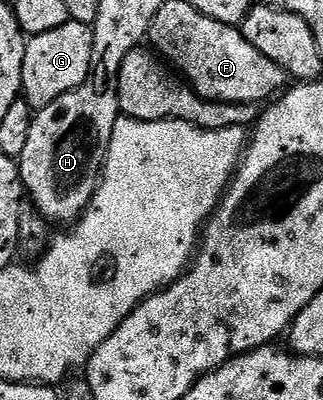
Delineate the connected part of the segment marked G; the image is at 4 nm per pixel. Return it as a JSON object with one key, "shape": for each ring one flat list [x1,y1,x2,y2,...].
{"shape":[[69,20,57,27,57,31,45,31,45,35,30,38,25,47,22,96,32,110,45,108,49,103,53,103,53,99,86,83,91,73,92,59,93,29,90,25]]}

